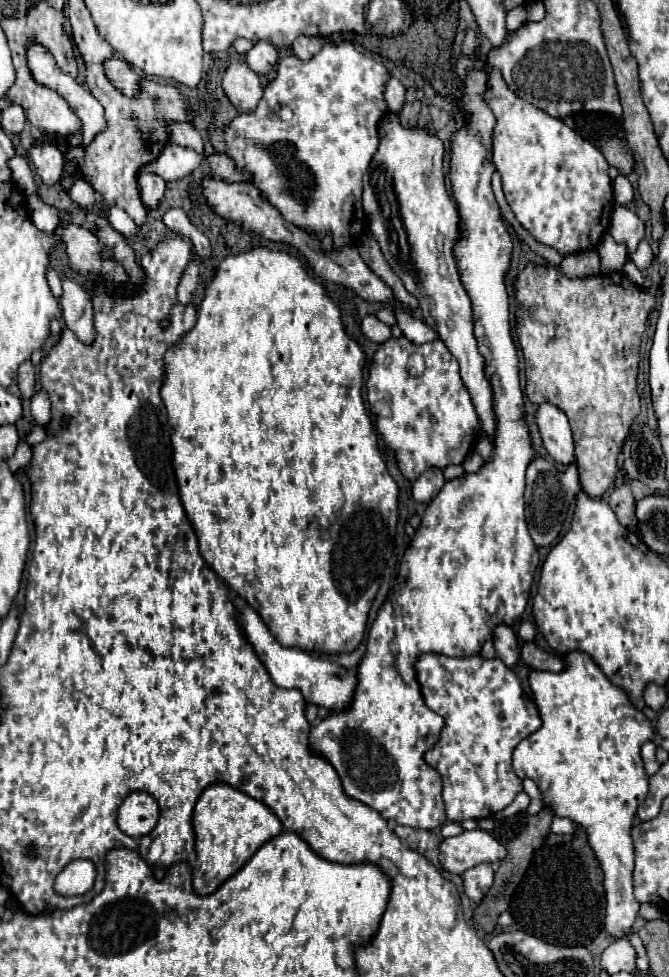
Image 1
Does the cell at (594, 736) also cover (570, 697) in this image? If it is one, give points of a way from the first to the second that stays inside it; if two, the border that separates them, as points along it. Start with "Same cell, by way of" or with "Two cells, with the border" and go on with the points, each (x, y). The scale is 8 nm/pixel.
Same cell, by way of (589, 708), (578, 688)

